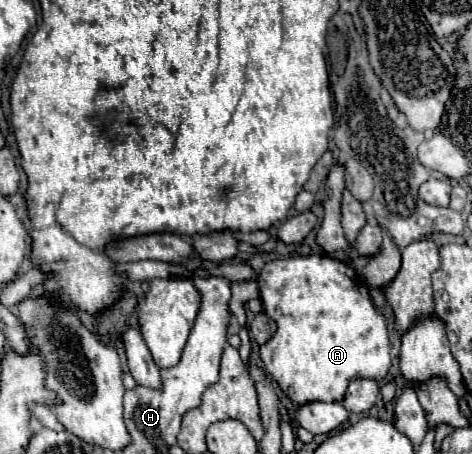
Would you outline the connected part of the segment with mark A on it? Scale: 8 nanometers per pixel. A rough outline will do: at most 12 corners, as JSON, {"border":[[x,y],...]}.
{"border":[[327,255],[257,283],[259,347],[295,405],[343,401],[391,367],[365,281]]}

